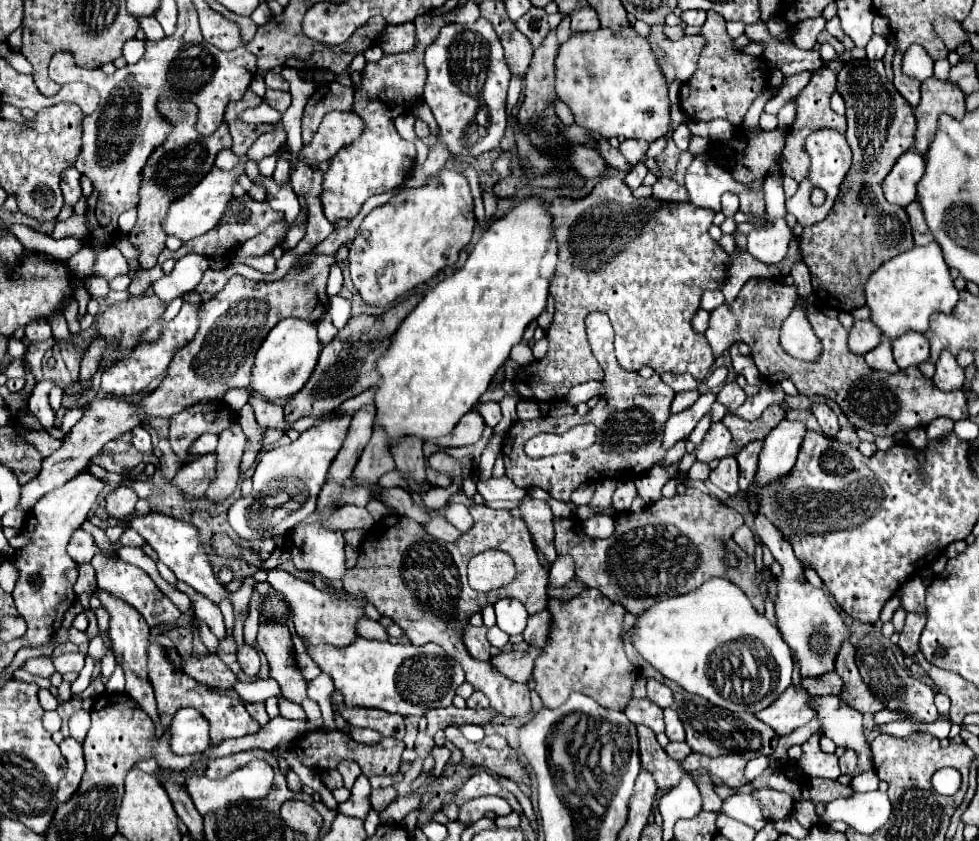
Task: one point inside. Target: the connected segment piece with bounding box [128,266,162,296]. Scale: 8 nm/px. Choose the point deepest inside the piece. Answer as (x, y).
(143, 280)

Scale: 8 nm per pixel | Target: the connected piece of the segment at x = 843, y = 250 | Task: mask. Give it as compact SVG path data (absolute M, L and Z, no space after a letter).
M864 60L864 62L848 62L838 74L838 86L836 90L842 94L846 102L846 140L852 148L852 166L848 174L844 176L844 182L840 184L840 194L836 196L836 202L828 216L818 222L816 226L804 228L798 248L802 262L812 272L812 286L816 296L824 306L850 312L854 308L864 306L864 282L876 270L876 266L888 262L896 254L902 254L904 250L914 248L910 222L904 212L904 208L890 204L882 194L882 180L892 170L900 154L912 148L914 144L914 130L916 130L916 118L912 112L912 106L904 100L904 96L894 88L892 82L888 82L882 60Z

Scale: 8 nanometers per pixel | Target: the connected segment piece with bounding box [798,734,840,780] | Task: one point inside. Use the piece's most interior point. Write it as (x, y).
(814, 762)

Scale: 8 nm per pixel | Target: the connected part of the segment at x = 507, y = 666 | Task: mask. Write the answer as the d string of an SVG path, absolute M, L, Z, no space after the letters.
M530 648L526 652L500 652L490 662L506 678L514 682L528 682L538 654L540 654L540 648Z

